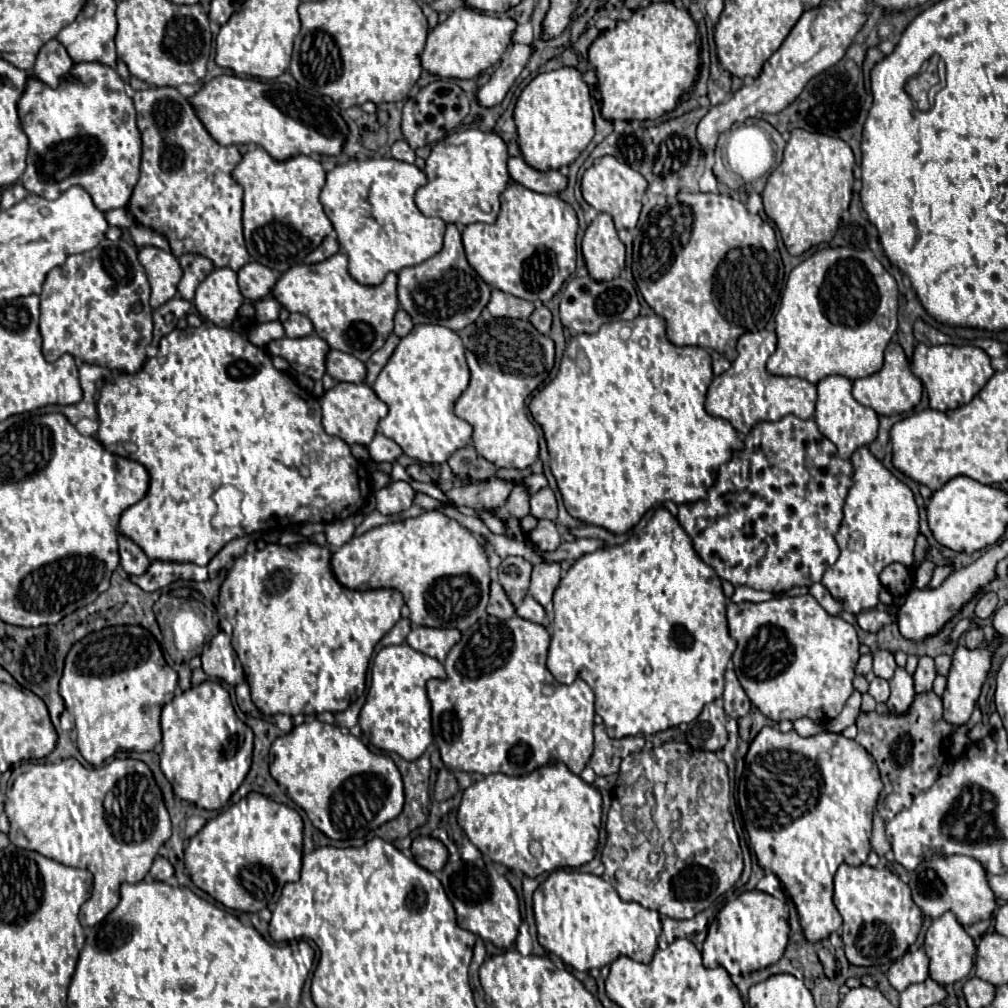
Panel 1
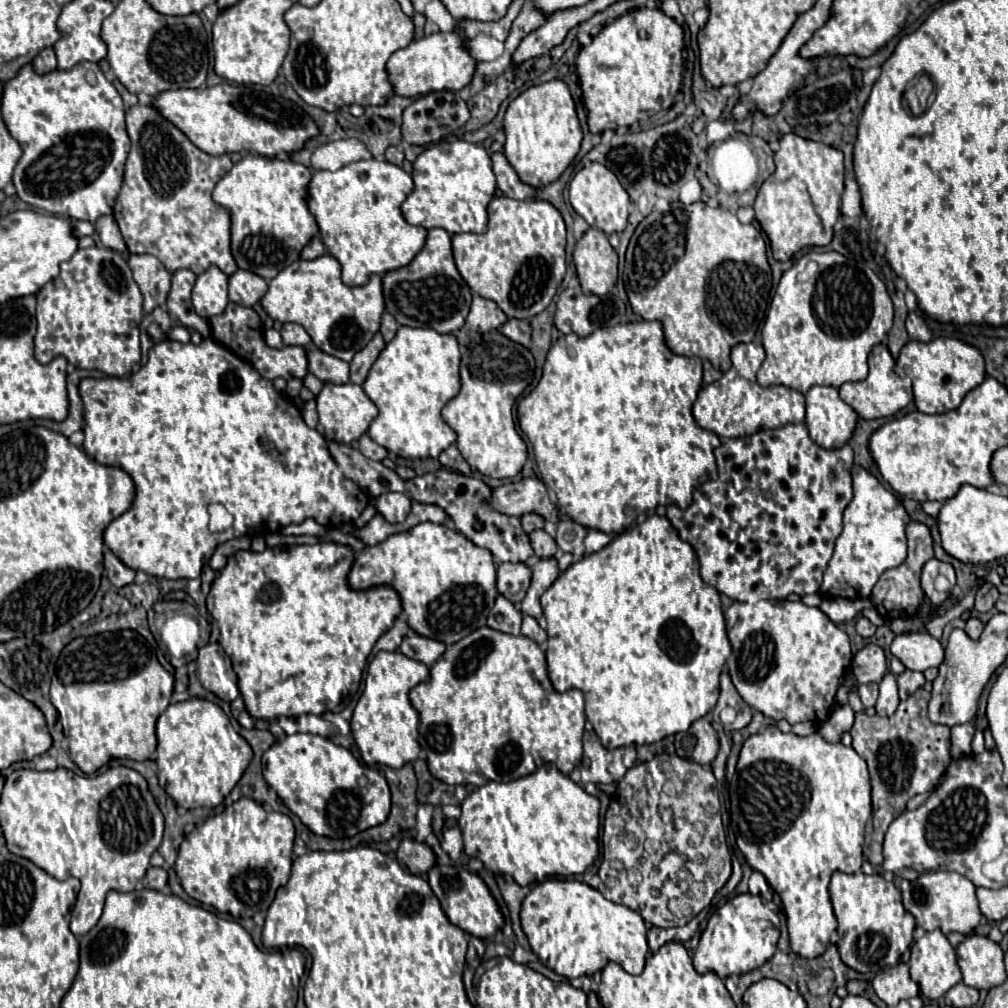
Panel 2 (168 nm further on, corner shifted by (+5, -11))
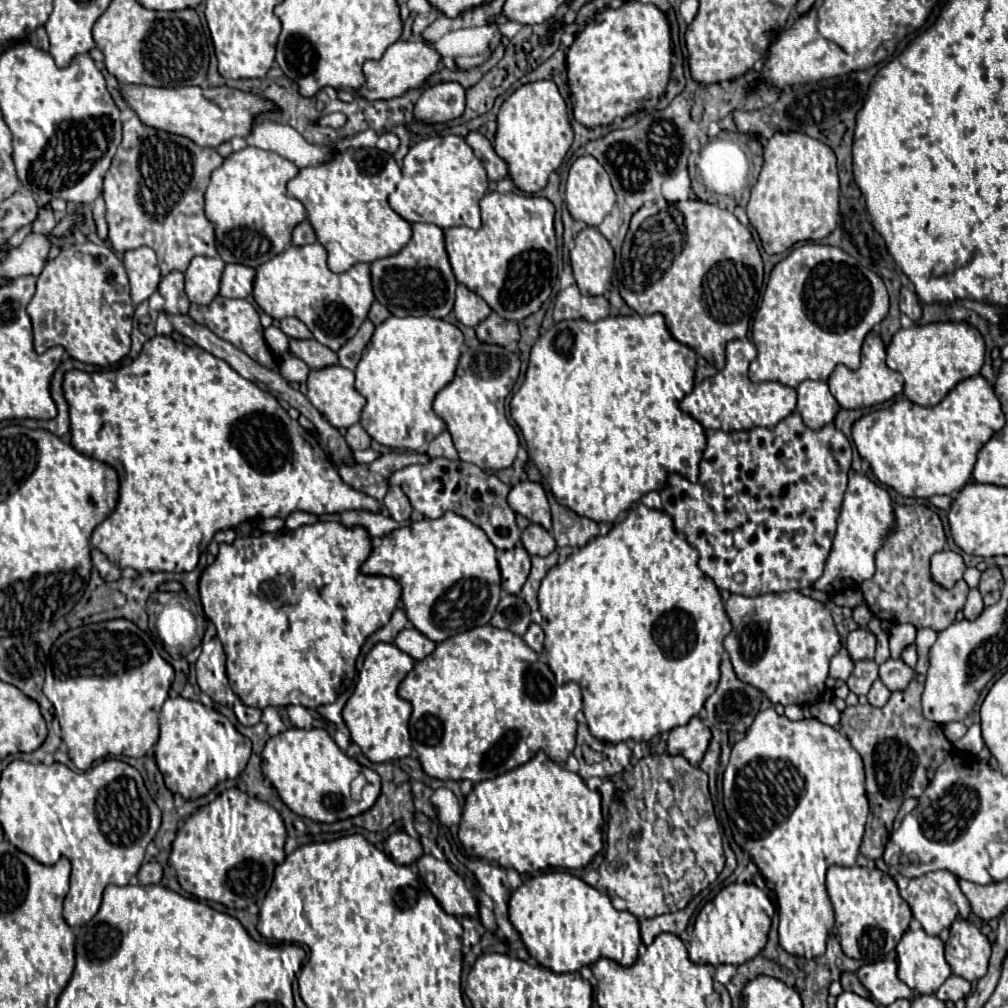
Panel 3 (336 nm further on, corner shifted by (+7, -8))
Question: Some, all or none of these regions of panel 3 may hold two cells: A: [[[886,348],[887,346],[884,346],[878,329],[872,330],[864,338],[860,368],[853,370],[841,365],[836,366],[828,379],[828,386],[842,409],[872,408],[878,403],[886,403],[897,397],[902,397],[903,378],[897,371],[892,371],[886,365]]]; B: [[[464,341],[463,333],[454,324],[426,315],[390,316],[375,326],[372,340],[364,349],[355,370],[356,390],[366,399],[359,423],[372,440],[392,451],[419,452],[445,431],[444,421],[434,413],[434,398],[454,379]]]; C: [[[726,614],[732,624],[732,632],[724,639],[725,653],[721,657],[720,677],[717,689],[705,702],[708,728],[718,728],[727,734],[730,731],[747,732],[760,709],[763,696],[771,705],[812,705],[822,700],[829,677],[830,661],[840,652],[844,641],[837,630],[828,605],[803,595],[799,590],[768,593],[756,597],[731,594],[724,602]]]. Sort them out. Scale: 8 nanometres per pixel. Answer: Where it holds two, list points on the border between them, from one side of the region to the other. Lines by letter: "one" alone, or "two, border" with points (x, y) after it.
A: one
B: one
C: two, border (725, 651), (735, 674), (743, 682), (756, 687), (763, 695)

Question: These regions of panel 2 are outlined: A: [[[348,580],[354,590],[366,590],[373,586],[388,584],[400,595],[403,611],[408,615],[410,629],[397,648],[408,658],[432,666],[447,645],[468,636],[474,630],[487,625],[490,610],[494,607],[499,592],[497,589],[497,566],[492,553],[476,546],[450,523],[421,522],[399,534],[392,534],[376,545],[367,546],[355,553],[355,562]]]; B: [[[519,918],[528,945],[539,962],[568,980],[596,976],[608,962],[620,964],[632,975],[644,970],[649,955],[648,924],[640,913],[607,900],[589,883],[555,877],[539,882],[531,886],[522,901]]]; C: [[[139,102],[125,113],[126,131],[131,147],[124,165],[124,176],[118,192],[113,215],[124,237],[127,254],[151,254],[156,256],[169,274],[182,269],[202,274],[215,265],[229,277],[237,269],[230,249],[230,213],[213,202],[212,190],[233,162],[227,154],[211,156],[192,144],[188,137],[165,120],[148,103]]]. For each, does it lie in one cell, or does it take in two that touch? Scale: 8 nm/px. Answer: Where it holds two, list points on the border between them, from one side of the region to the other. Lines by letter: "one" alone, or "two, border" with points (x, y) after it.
A: two, border (410, 630), (442, 641), (446, 645)
B: one
C: one

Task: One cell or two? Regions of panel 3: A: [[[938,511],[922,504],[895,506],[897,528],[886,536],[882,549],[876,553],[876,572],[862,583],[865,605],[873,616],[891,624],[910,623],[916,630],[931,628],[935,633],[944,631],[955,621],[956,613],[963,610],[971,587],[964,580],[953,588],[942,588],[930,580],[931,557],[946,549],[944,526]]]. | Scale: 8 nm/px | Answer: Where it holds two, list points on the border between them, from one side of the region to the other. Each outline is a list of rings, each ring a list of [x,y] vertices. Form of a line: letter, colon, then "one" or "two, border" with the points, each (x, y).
A: one

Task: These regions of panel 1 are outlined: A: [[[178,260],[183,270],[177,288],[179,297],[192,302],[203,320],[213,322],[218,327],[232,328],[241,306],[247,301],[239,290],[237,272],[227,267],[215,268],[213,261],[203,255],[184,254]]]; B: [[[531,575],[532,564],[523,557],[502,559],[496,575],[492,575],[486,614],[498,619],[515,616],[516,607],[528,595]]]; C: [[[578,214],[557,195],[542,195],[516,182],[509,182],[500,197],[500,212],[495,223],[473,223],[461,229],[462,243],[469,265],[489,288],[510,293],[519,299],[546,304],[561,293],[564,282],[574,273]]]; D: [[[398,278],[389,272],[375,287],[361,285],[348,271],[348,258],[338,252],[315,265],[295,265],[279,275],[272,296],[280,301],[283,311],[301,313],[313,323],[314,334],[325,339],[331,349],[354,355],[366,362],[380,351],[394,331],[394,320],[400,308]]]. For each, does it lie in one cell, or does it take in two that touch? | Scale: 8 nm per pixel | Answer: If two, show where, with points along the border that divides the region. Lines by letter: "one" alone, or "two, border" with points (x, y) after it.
A: two, border (216, 268), (196, 287), (192, 301)
B: two, border (496, 574), (497, 581), (506, 597), (515, 607)
C: one
D: one

